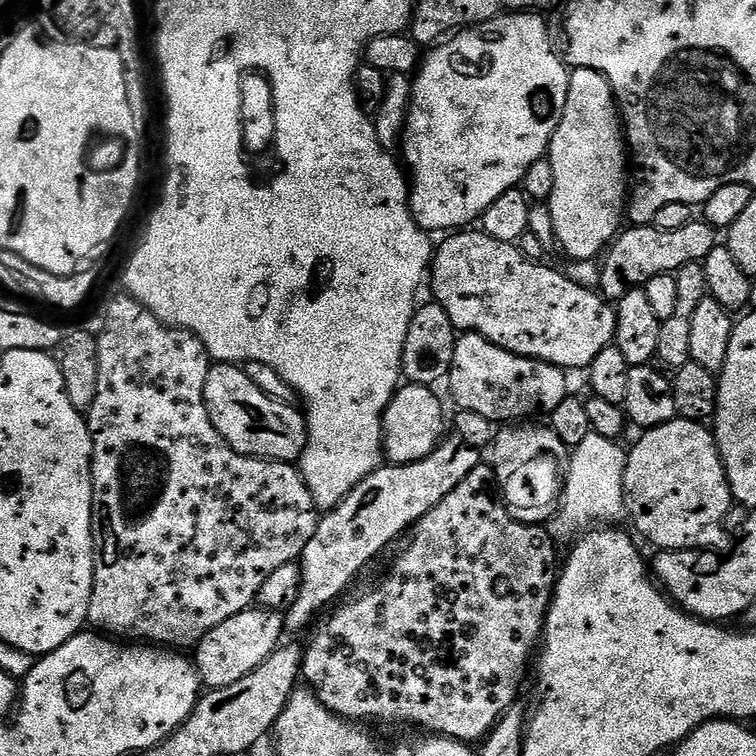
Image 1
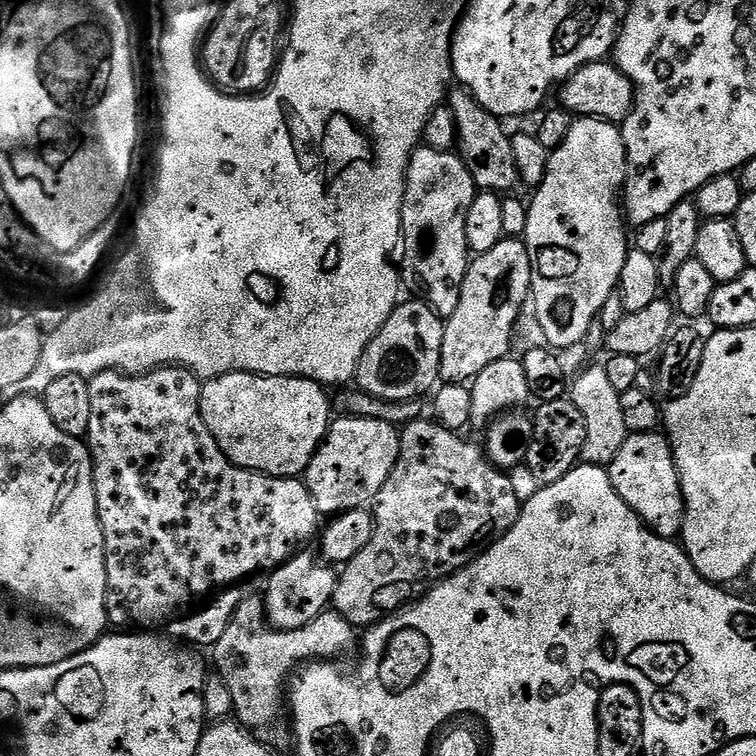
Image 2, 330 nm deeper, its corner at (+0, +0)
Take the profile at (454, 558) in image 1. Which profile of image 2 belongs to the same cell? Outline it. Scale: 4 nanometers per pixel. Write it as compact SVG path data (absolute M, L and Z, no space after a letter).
M421 418L403 425L399 429L400 433L400 453L396 459L394 470L390 470L390 478L386 478L386 486L382 486L382 490L378 490L374 501L374 519L376 529L372 532L370 542L366 547L355 556L350 563L343 565L342 571L339 573L336 589L332 595L331 607L338 614L342 614L342 618L346 618L346 622L350 622L353 628L357 630L367 630L374 624L380 623L381 620L397 613L401 608L417 601L429 587L441 580L448 579L449 576L460 572L468 564L472 563L489 544L497 541L500 537L505 536L507 532L514 527L520 517L520 509L522 507L522 496L516 493L516 484L511 480L509 473L503 468L497 468L491 460L488 459L485 449L479 443L471 444L468 440L463 440L460 432L452 432L448 428L443 428L432 418Z

